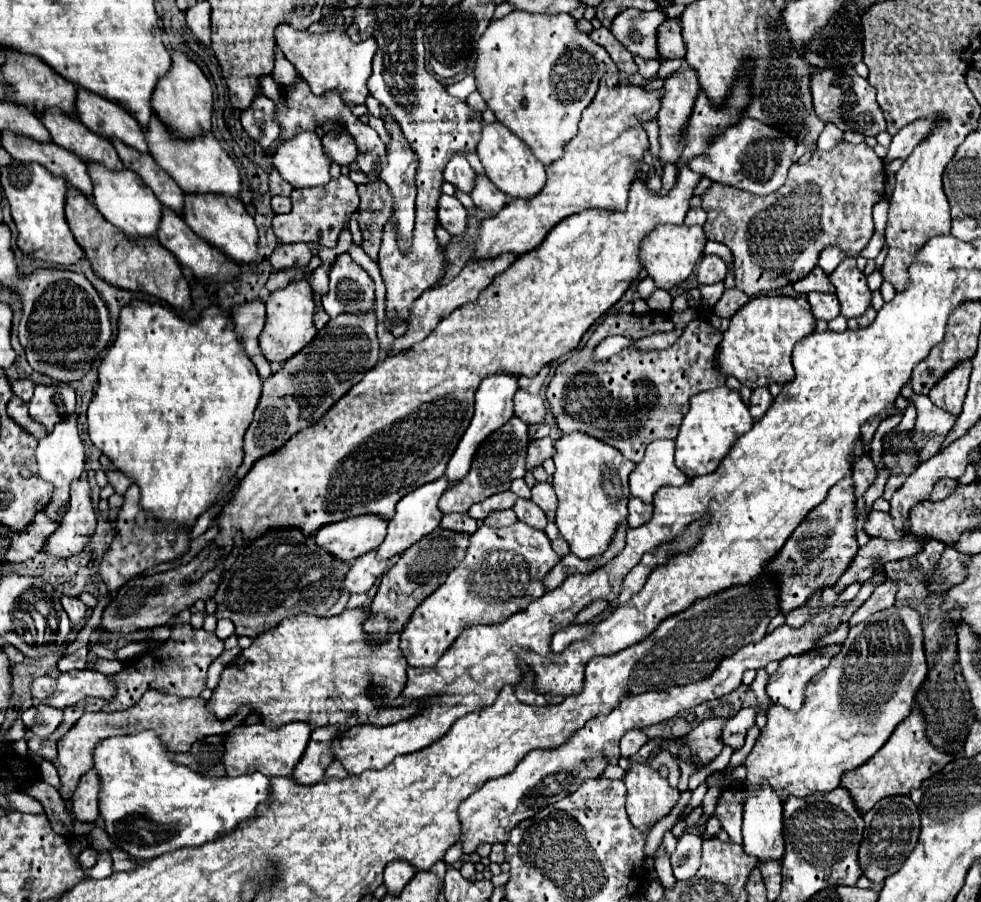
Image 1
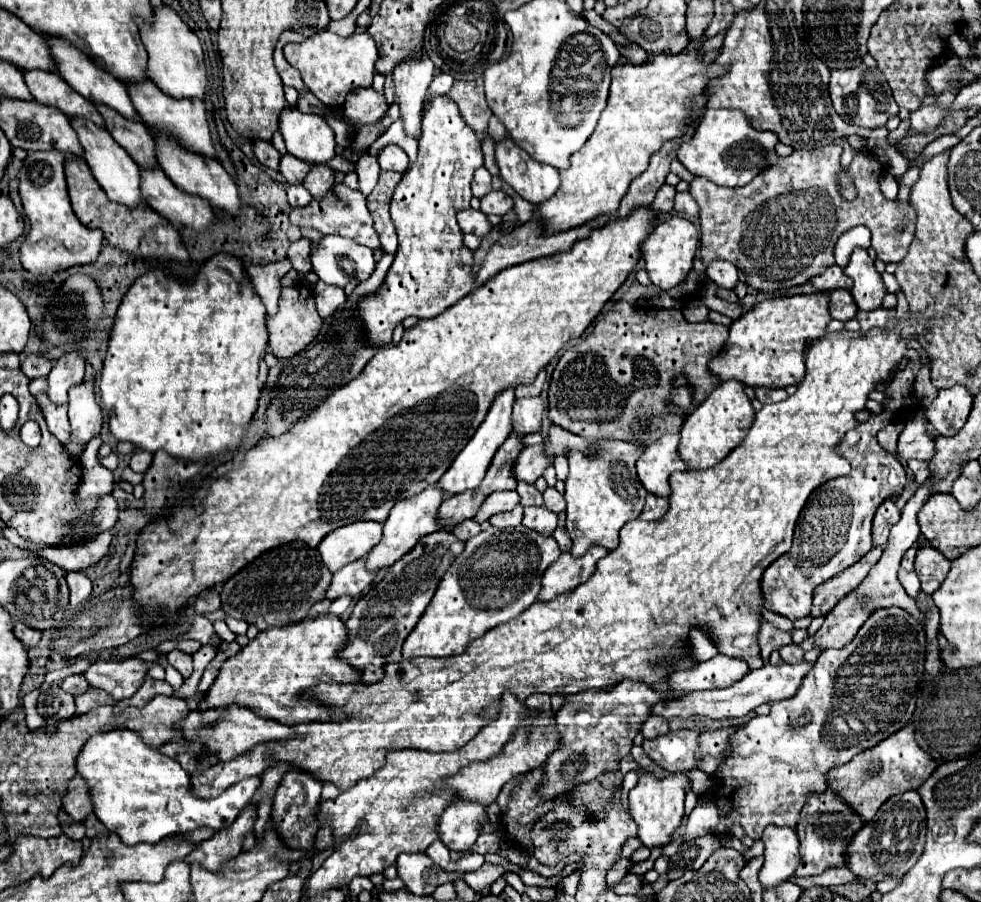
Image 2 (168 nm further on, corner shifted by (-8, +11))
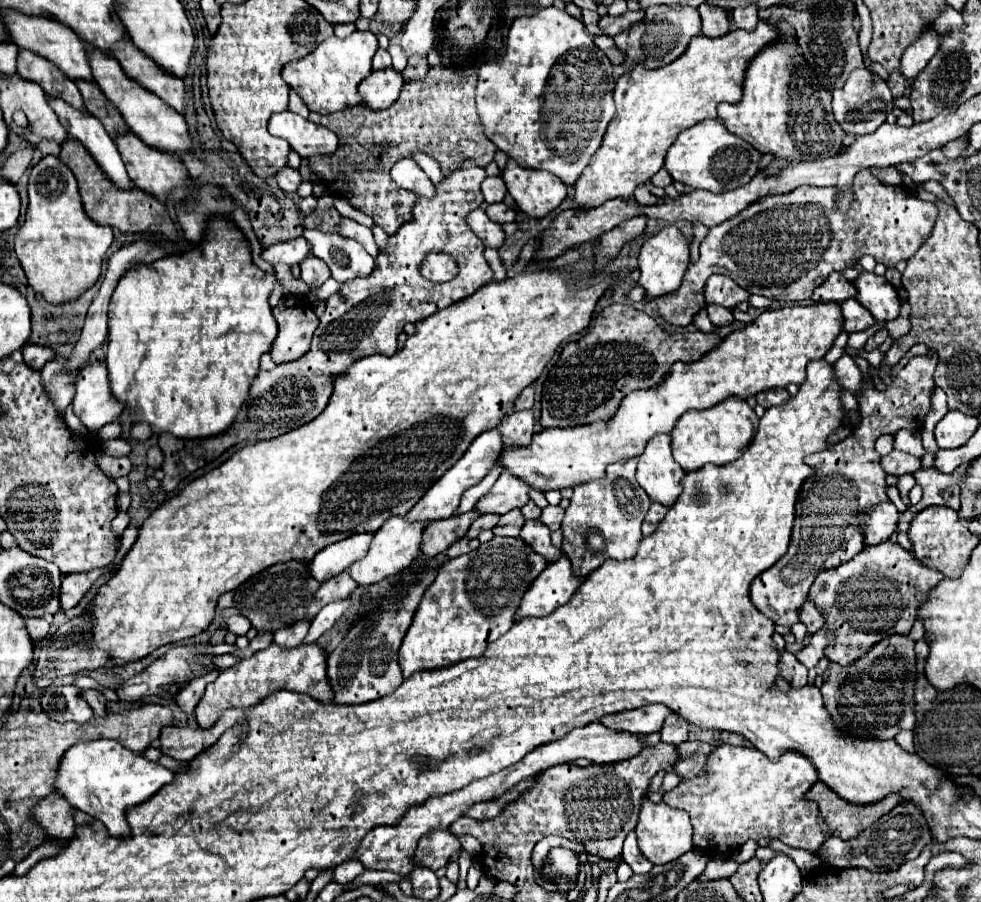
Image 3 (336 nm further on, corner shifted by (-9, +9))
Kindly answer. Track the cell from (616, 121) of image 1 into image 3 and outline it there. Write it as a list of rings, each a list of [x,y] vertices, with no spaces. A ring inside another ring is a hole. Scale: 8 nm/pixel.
[[[759,21],[753,31],[737,29],[717,39],[699,35],[677,61],[661,69],[649,71],[639,63],[633,71],[625,73],[617,81],[613,95],[617,113],[607,127],[601,149],[573,185],[573,201],[579,207],[597,207],[609,199],[629,199],[637,185],[647,183],[663,167],[665,151],[681,131],[705,119],[715,119],[715,109],[721,101],[741,101],[749,59],[761,47],[769,47],[773,39],[777,39],[777,27]]]

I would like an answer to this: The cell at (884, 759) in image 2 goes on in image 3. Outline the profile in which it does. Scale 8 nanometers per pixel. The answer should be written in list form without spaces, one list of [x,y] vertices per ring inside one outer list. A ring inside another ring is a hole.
[[[817,781],[807,791],[807,801],[817,801],[819,813],[829,825],[829,833],[847,841],[871,827],[879,817],[889,813],[901,799],[897,795],[889,795],[873,805],[851,805],[837,797],[833,791],[829,791],[827,785]]]

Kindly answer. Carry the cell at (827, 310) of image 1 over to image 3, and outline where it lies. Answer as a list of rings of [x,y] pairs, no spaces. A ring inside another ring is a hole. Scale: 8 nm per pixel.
[[[847,299],[845,303],[841,303],[841,309],[843,309],[845,331],[847,333],[865,331],[865,329],[869,329],[875,323],[873,315],[857,299]]]

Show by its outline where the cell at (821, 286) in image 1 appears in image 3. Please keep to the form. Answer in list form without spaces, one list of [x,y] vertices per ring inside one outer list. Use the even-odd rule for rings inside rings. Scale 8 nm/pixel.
[[[831,273],[827,281],[815,289],[811,301],[813,303],[825,303],[825,301],[843,303],[845,299],[851,299],[855,295],[857,295],[857,289],[841,273]]]

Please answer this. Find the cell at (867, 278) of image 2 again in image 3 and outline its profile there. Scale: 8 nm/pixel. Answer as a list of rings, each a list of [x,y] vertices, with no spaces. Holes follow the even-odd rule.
[[[861,273],[855,281],[857,301],[867,307],[877,321],[891,321],[899,317],[901,299],[895,287],[875,273]]]

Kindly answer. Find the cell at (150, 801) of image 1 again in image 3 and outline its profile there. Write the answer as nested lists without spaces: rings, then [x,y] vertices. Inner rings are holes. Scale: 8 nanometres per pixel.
[[[97,739],[81,741],[73,745],[61,757],[57,765],[55,791],[73,805],[95,819],[99,819],[113,837],[129,837],[129,827],[125,821],[125,809],[131,805],[141,805],[153,797],[165,783],[171,783],[173,773],[159,763],[145,759],[141,753],[125,749],[119,741]]]

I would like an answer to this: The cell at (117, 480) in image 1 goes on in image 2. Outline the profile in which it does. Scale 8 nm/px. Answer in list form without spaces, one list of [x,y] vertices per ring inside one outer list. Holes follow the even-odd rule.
[[[136,451],[130,459],[130,469],[136,473],[144,473],[150,467],[152,461],[152,453],[144,453],[144,451]]]

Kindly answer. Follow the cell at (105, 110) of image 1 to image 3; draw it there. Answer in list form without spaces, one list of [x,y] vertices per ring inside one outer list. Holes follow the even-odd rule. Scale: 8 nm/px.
[[[1,9],[1,13],[5,13],[5,25],[9,27],[9,35],[13,35],[13,43],[17,47],[29,49],[29,51],[49,59],[51,63],[55,63],[71,79],[93,81],[89,61],[87,61],[85,43],[81,39],[77,39],[77,35],[73,35],[73,31],[69,31],[69,27],[65,27],[63,23],[53,23],[53,19],[37,19],[33,15],[31,17],[21,15],[19,11]]]

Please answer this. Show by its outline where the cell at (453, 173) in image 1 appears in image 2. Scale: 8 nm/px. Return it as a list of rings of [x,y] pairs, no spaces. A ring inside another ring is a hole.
[[[486,167],[476,169],[474,179],[472,179],[472,195],[474,197],[484,197],[492,189],[490,181],[492,181],[492,177],[490,177],[490,173],[488,173]]]

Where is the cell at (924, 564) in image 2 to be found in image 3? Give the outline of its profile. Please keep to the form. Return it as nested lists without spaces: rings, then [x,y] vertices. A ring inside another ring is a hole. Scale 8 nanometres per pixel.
[[[893,541],[877,547],[865,547],[851,561],[821,571],[811,585],[809,601],[815,603],[819,613],[825,615],[825,625],[837,631],[837,639],[825,649],[825,657],[839,665],[855,663],[873,643],[885,635],[907,635],[917,619],[917,609],[943,575],[913,559],[909,551]]]

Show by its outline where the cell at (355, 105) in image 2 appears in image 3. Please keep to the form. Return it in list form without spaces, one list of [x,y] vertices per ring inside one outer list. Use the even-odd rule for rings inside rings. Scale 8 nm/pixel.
[[[387,67],[381,71],[373,71],[359,85],[359,93],[363,97],[363,105],[367,105],[373,111],[381,111],[389,109],[397,101],[401,87],[403,87],[403,75],[393,67]]]

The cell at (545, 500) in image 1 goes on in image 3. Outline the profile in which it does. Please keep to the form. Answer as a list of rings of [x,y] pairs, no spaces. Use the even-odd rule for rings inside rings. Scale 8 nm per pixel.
[[[547,505],[543,511],[541,511],[541,517],[539,517],[539,521],[541,523],[545,523],[551,531],[557,531],[559,527],[561,527],[561,521],[563,521],[563,515],[565,515],[565,511],[557,505],[557,507],[553,507],[553,505]]]

